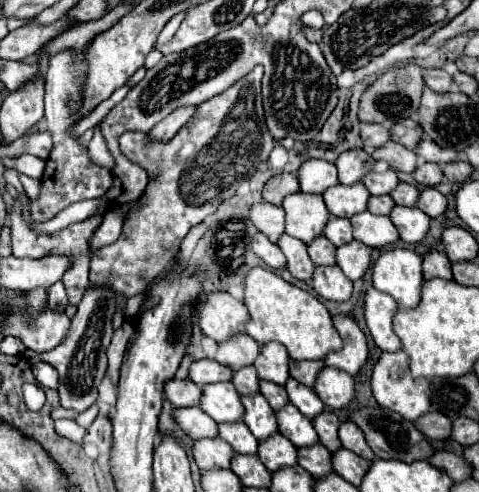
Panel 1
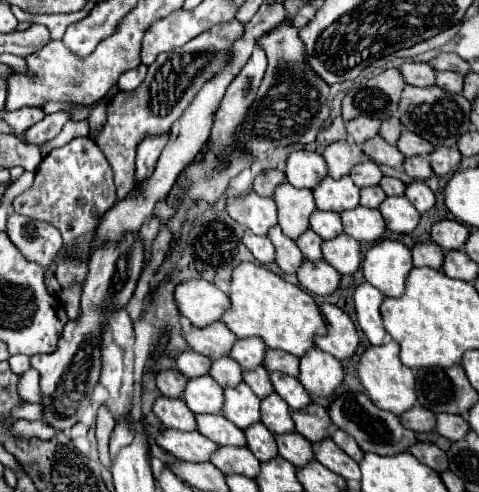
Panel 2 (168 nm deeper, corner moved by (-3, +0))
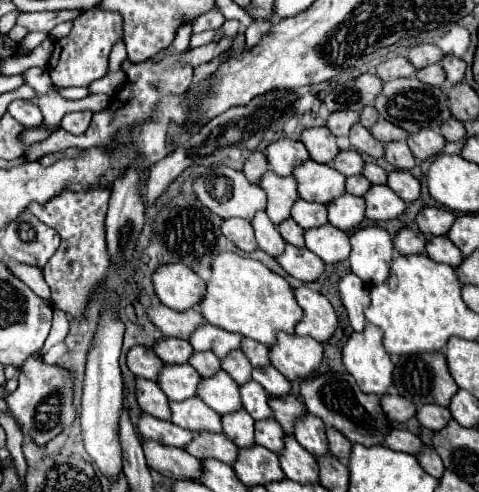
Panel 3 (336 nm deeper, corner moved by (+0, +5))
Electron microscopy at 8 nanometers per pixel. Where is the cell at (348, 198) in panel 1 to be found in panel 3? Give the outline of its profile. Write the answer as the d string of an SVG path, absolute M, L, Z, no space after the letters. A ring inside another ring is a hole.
M305 161L295 169L293 177L297 179L301 199L305 201L327 205L345 193L345 177L335 167L317 161Z

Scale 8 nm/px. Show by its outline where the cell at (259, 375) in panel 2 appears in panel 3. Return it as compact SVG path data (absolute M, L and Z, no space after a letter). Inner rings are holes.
M233 351L231 355L227 355L225 359L221 359L223 371L227 371L239 385L243 385L243 381L251 381L251 361L247 361L243 351Z

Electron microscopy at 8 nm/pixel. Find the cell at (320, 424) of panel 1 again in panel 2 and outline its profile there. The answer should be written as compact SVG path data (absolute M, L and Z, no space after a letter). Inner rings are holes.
M310 404L302 410L292 410L292 418L296 432L310 442L318 442L330 434L330 416L326 414L326 408L318 404Z

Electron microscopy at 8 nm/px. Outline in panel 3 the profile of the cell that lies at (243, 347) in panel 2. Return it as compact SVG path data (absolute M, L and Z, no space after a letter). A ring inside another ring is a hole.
M201 325L189 339L195 351L213 351L219 359L227 357L227 353L241 349L243 335L219 329L215 325Z

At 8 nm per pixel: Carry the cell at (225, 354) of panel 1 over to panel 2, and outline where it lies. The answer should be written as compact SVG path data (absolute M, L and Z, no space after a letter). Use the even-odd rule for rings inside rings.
M214 322L204 328L192 328L190 332L182 332L182 336L194 352L204 354L208 358L228 356L232 342L238 340L222 322Z

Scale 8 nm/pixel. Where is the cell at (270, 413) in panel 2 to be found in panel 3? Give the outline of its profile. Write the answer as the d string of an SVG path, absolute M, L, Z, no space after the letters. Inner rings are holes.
M249 381L241 385L241 399L243 399L243 409L255 421L263 421L271 417L271 407L267 405L267 391L257 381Z

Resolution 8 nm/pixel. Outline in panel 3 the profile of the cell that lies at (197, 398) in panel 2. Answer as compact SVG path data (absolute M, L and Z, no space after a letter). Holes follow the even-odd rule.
M165 365L157 383L169 401L185 401L195 397L195 389L201 379L203 377L199 377L191 365Z

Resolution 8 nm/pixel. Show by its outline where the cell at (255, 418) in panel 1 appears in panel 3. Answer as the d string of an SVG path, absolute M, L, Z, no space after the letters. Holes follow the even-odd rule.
M219 371L217 375L203 379L199 383L197 397L201 397L201 401L205 401L219 415L239 411L243 405L239 401L239 385L231 381L231 375L225 371Z

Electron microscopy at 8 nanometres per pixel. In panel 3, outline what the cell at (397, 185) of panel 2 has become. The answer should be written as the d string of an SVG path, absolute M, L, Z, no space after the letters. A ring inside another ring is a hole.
M367 163L363 169L363 175L373 183L373 185L385 185L387 183L387 171L379 167L377 163Z

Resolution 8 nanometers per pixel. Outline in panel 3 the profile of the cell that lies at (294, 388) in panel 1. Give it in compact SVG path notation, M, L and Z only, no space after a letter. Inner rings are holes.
M257 367L253 371L253 379L257 383L261 383L265 387L265 391L273 397L285 397L287 393L291 393L291 383L283 377L283 373L279 373L277 369L269 367Z

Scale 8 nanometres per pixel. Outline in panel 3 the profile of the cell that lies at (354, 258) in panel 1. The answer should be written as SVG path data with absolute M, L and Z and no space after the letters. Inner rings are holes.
M327 223L319 229L317 227L307 229L305 231L305 245L309 251L313 251L317 257L321 257L329 265L345 261L351 251L349 235L341 229L335 229L331 223Z

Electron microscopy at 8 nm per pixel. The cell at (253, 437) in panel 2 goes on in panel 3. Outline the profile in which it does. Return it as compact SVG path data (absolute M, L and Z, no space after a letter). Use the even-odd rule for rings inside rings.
M243 409L223 415L223 433L237 445L237 447L251 447L255 445L255 421Z

